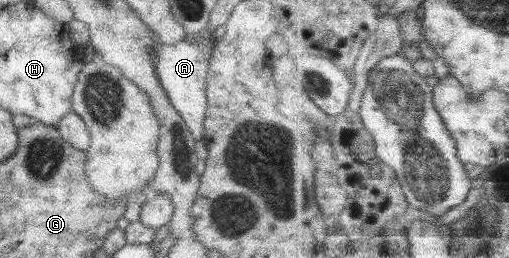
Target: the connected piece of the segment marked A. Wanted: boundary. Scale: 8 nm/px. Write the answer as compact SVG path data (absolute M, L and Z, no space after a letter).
M185 40L165 45L158 41L158 46L153 54L158 81L164 88L164 93L168 95L172 107L176 109L192 133L196 144L201 144L204 138L204 120L207 112L205 76L208 72L209 58L213 53L213 45L214 42L196 46L196 44Z

